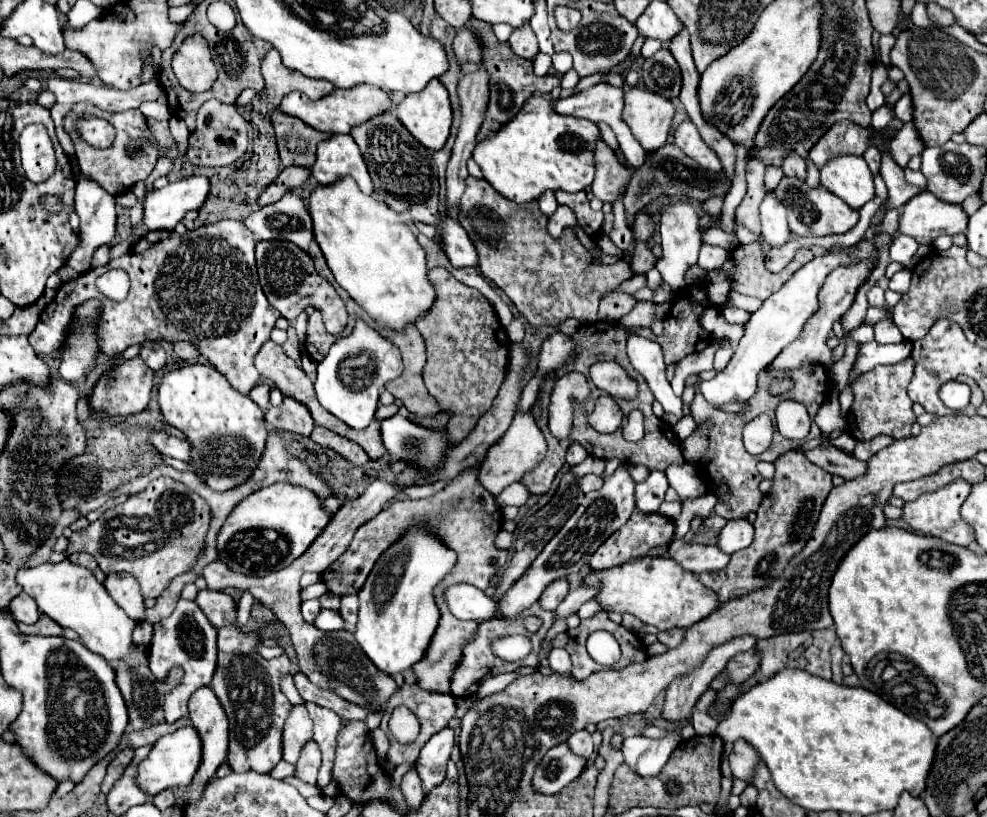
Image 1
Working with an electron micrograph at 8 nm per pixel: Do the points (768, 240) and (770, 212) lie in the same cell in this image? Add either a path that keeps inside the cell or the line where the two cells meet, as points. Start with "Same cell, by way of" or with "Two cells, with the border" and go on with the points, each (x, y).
Same cell, by way of (777, 226)

